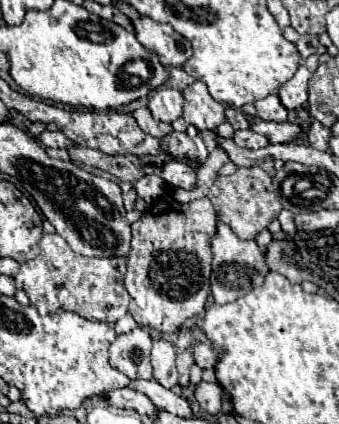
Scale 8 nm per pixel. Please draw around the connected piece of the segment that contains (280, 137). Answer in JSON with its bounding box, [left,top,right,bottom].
[251,120,303,144]

